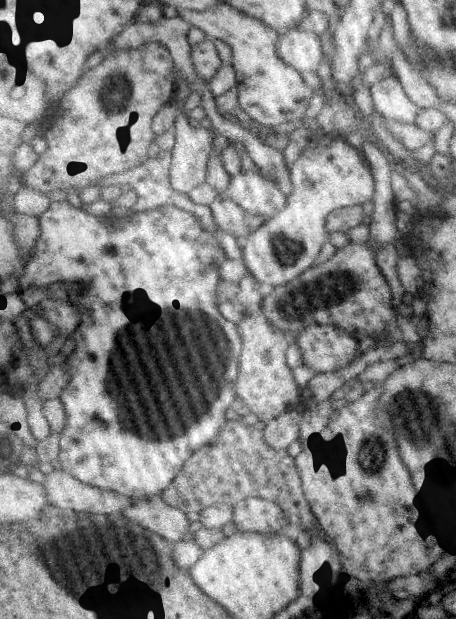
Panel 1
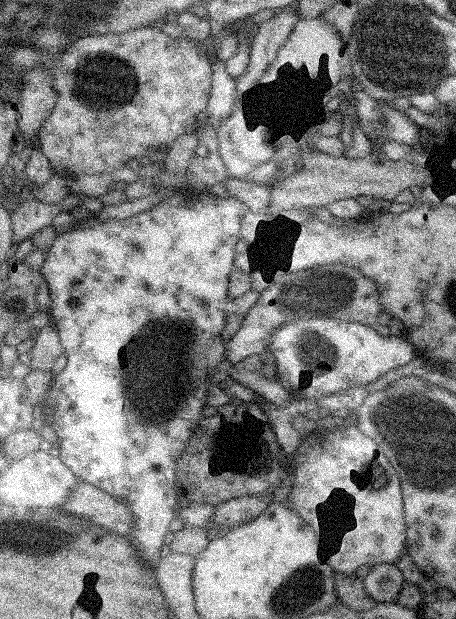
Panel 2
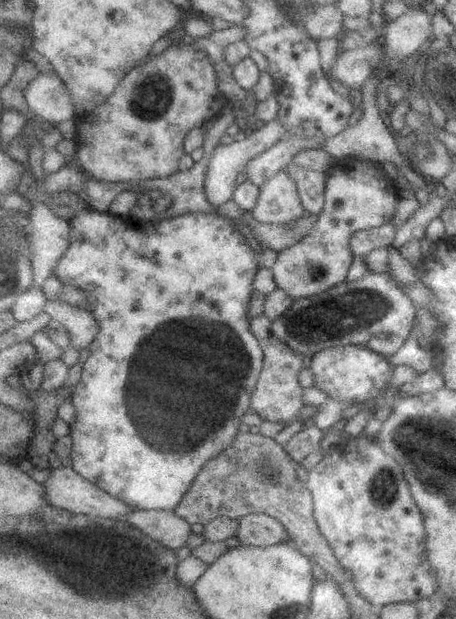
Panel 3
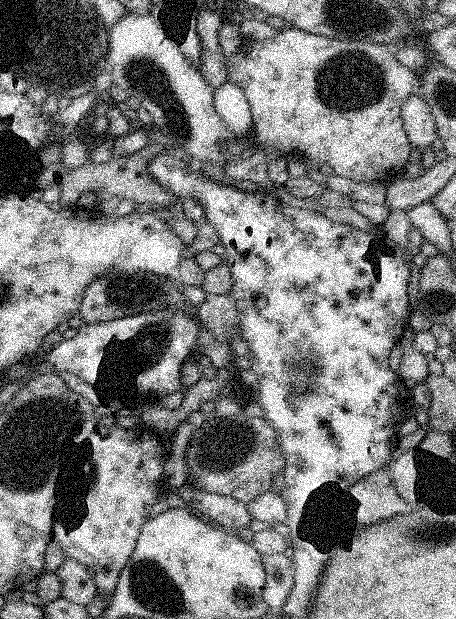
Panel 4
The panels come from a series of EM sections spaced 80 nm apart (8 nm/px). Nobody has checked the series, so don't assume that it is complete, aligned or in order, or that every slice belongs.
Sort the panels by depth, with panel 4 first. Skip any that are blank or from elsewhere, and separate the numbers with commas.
4, 2, 3, 1

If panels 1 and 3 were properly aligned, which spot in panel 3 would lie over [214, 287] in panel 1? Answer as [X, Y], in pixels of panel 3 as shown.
[239, 301]

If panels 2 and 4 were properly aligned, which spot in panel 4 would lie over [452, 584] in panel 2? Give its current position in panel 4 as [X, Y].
[3, 584]

